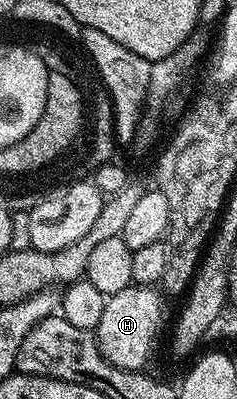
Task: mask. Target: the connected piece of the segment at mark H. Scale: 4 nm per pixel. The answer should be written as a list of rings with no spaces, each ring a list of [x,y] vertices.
[[[140,285],[128,287],[106,298],[103,317],[99,317],[95,334],[103,357],[107,357],[111,365],[128,371],[145,371],[148,368],[153,346],[157,343],[157,330],[161,327],[161,299],[162,292],[156,286]]]

